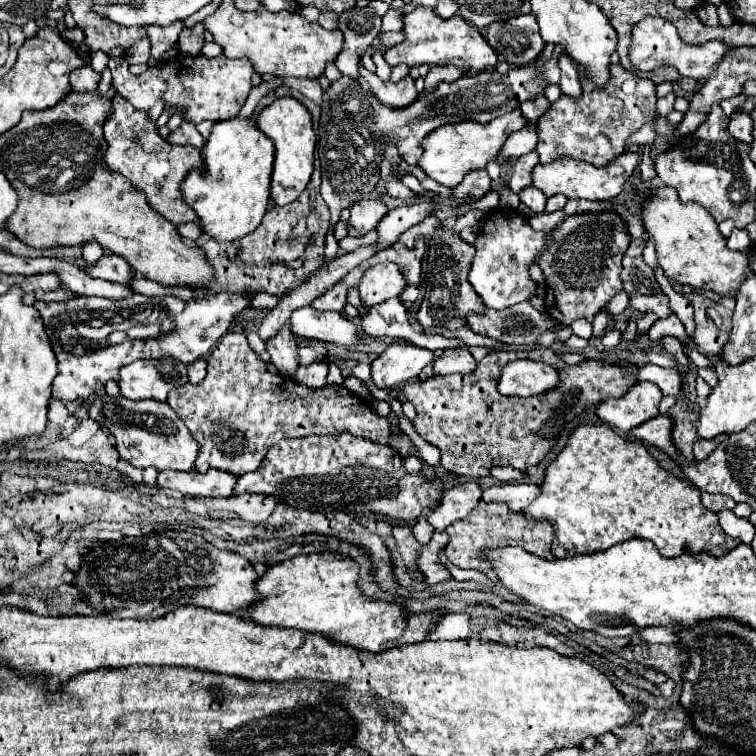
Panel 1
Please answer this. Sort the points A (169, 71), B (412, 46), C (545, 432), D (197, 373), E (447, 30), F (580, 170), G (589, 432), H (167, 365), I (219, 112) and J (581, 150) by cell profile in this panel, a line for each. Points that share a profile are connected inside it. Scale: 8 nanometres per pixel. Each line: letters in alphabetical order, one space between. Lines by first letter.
A I
B E
C
D
F
G
H
J

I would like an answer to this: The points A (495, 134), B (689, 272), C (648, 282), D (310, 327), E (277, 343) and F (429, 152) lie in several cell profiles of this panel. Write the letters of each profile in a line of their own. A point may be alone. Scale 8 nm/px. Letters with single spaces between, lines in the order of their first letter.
A F
B
C
D
E

